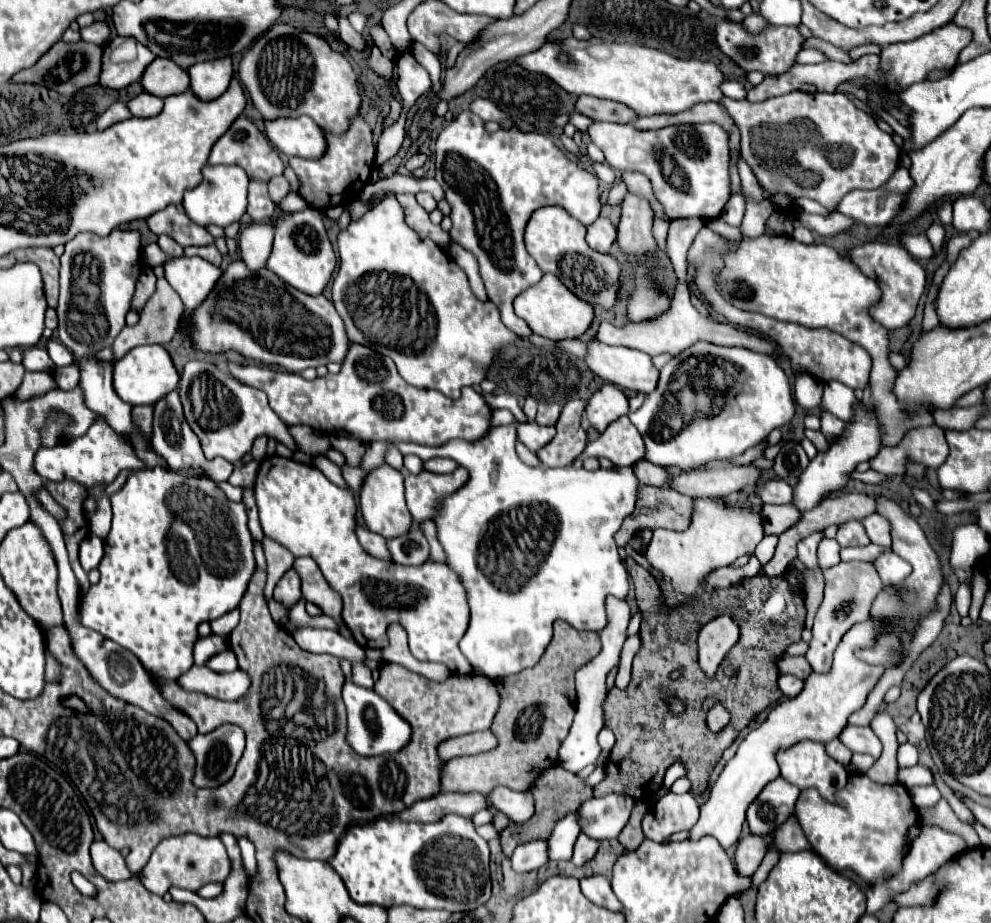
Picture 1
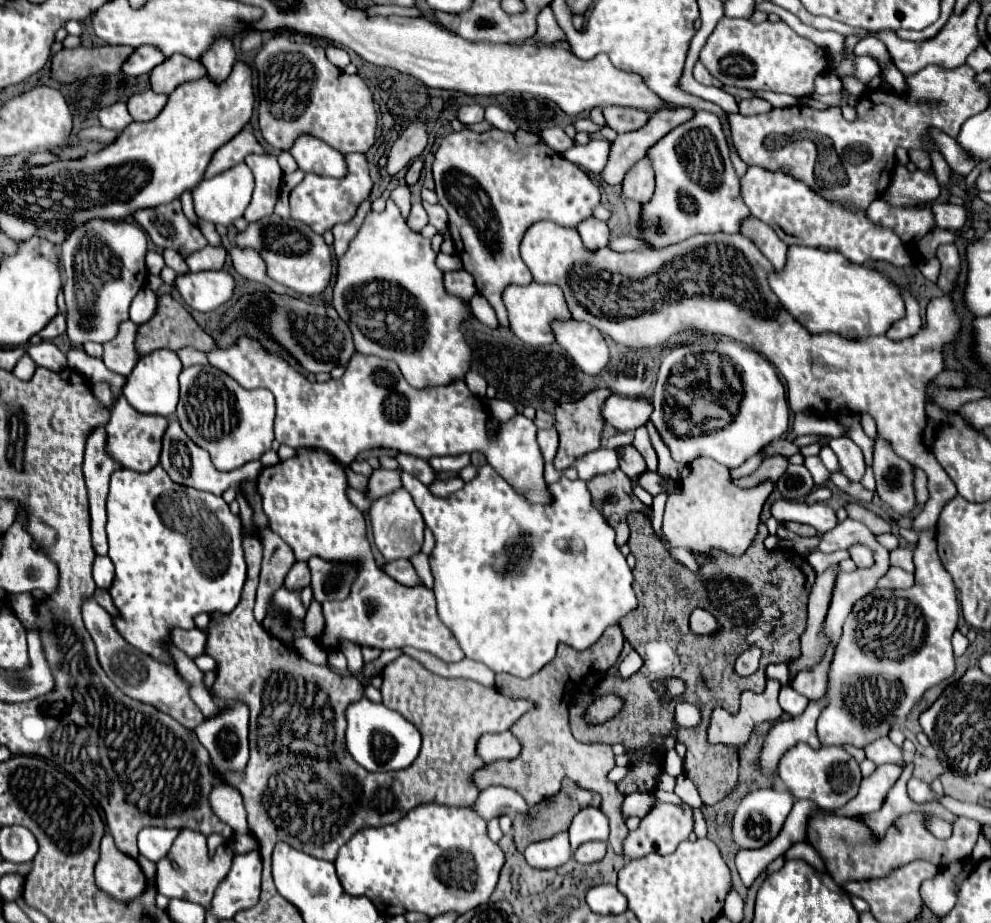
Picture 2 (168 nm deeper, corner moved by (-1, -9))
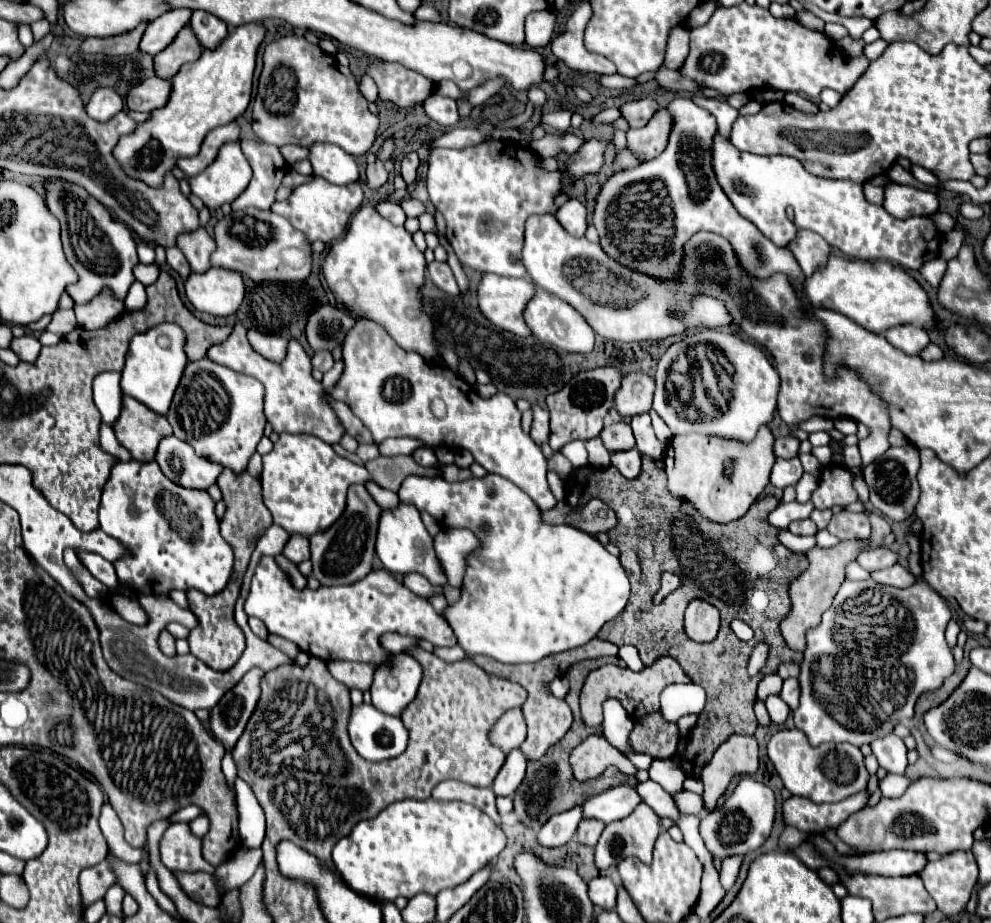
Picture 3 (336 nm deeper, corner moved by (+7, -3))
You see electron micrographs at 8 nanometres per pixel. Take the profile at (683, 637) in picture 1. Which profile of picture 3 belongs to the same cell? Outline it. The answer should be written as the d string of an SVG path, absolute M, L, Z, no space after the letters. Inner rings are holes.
M643 457L643 471L633 481L625 479L615 467L575 469L565 487L565 499L571 501L571 497L575 505L597 497L615 511L619 523L615 531L609 531L609 537L611 543L621 549L619 561L631 581L627 607L615 619L607 621L597 637L615 645L635 645L645 665L655 663L655 659L663 655L671 655L683 667L685 675L707 691L707 705L699 713L681 757L685 775L699 779L701 769L731 733L753 735L757 731L753 703L761 677L775 673L783 661L803 659L801 653L791 651L787 643L783 643L779 623L787 617L787 611L791 611L789 585L807 569L807 557L783 547L775 537L777 529L767 523L767 515L779 505L775 497L763 497L753 503L739 521L727 525L709 523L689 503L671 497L665 471L657 469L649 457ZM665 571L675 573L683 585L669 593L663 603L655 605L653 595L659 591L661 573ZM693 599L703 599L721 613L721 633L713 643L699 645L683 631L683 611ZM733 619L745 621L755 631L751 641L737 639L731 631ZM759 643L769 645L769 659L755 677L749 677L749 657Z

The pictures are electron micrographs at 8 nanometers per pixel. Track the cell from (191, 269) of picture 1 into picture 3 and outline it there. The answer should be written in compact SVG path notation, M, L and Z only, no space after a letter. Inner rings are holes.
M209 267L205 273L191 273L185 281L185 295L197 311L211 315L233 315L245 295L245 285L239 273Z

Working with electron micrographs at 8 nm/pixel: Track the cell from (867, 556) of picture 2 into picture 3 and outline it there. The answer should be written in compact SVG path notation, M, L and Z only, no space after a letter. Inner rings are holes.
M877 547L877 549L869 549L869 551L861 551L857 555L857 563L861 567L865 567L867 571L877 571L877 569L885 569L885 567L891 567L893 563L897 563L897 555L893 551L889 551L887 547Z

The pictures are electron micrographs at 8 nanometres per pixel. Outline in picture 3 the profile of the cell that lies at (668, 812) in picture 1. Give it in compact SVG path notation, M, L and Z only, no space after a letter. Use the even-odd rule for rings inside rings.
M641 803L639 807L635 807L635 811L615 823L609 823L605 827L605 831L601 833L601 839L595 847L595 865L599 869L609 869L611 865L617 865L621 859L625 857L639 857L643 863L651 863L651 853L655 847L655 839L663 833L663 825L661 825L661 817L655 815L655 811L651 811L649 805Z

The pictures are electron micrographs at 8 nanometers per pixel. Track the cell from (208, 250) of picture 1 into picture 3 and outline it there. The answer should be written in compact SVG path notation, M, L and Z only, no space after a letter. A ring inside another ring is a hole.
M199 227L193 233L179 235L177 247L181 249L185 259L189 261L191 271L201 273L201 271L207 271L211 267L209 259L211 259L211 253L215 251L215 239L205 229Z

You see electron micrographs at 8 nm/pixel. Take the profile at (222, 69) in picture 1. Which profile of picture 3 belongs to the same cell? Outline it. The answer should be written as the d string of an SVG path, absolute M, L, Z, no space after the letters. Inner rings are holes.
M195 11L191 17L191 29L195 31L195 37L199 39L203 49L215 49L227 35L227 25L217 19L211 13L205 11Z

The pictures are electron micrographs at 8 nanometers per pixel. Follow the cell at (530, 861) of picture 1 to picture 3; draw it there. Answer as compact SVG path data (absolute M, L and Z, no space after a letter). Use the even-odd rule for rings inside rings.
M573 807L565 813L549 819L537 833L537 843L541 847L563 847L575 833L577 823L581 821L581 807Z

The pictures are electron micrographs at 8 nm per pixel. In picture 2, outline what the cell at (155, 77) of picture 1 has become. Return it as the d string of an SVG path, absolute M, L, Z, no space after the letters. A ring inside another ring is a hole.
M171 55L153 69L151 73L151 89L155 93L169 95L183 81L195 81L197 77L205 77L205 67L201 61L193 61L185 55Z

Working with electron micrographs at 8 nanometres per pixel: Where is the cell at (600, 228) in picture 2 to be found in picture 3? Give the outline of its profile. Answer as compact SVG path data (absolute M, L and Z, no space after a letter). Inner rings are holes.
M569 199L565 205L559 207L555 217L565 227L567 233L571 233L573 237L585 237L585 231L587 231L587 209L585 209L585 205L581 201Z

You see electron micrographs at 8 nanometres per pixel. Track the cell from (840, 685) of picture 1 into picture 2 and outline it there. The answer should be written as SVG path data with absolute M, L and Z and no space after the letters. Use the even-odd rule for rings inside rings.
M823 699L815 701L815 705L809 703L807 709L799 717L793 717L787 721L777 721L771 727L771 731L767 733L767 739L765 739L765 747L761 751L761 771L767 777L771 777L775 773L779 759L783 757L783 753L787 749L791 749L791 745L797 745L801 741L815 749L821 747L819 739L815 737L815 723L817 723L821 709L823 709Z

